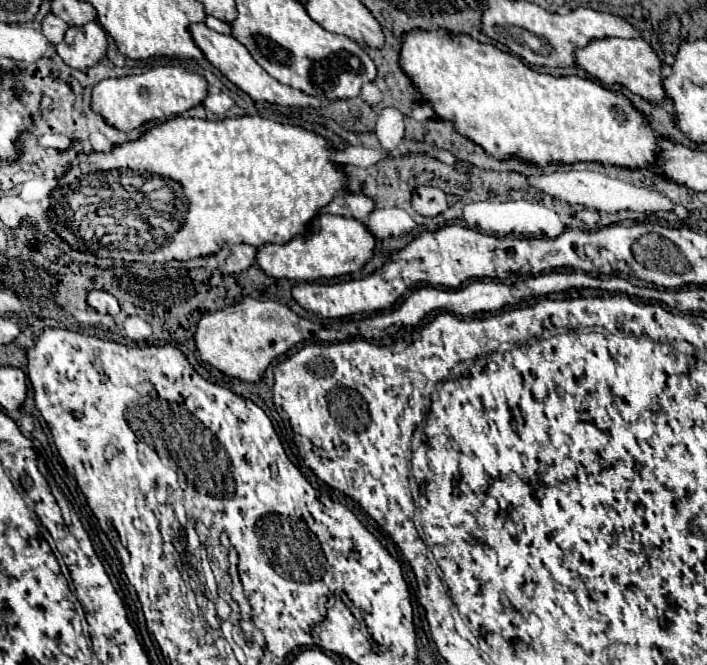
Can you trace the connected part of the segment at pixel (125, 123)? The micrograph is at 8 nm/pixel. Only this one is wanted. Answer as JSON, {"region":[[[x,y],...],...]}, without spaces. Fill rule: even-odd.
{"region":[[[178,65],[148,69],[142,75],[128,75],[118,79],[104,79],[92,89],[92,109],[100,113],[110,125],[120,131],[132,131],[148,121],[164,121],[176,117],[196,105],[208,95],[208,81],[194,71]]]}

